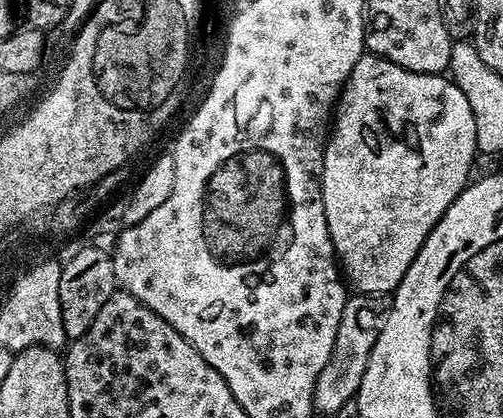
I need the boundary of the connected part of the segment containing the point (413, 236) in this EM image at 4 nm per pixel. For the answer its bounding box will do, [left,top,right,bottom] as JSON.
[321,54,478,296]

